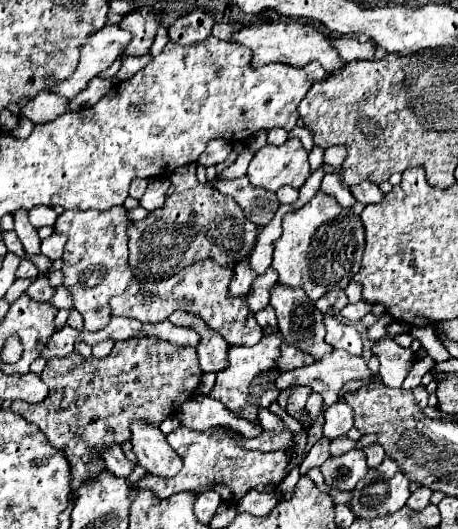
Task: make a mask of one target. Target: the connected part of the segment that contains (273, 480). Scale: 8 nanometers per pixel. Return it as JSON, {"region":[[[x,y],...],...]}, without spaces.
{"region":[[[177,427],[167,435],[167,443],[183,459],[183,467],[175,477],[157,477],[147,473],[135,483],[137,489],[151,489],[159,499],[167,499],[179,491],[205,493],[214,490],[225,502],[237,503],[251,489],[255,491],[275,491],[277,485],[287,477],[287,467],[291,465],[287,451],[261,453],[241,447],[235,441],[235,431],[231,427],[215,427],[207,431],[193,431],[187,427]]]}

